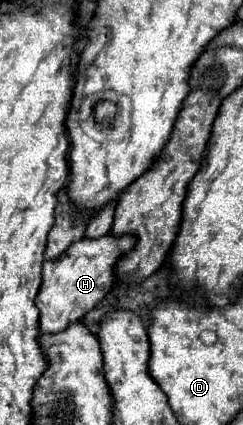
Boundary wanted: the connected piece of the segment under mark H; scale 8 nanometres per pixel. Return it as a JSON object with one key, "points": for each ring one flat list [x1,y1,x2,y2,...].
{"points":[[100,236,100,238,82,238,68,246,68,252,58,260,44,262,42,286,36,296,36,306,40,310,40,332,60,332,68,324,78,322,86,312,90,312,116,284,116,264,128,254,136,244,136,236]]}

